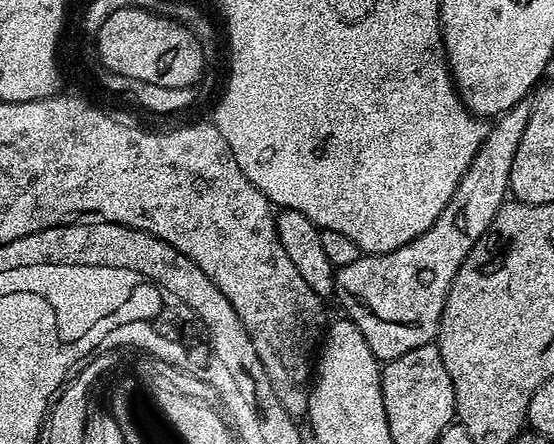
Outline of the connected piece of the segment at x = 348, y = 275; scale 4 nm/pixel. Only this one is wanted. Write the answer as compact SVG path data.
M521 101L487 128L484 143L480 143L480 151L476 151L456 191L452 191L452 199L448 199L444 211L440 211L434 225L428 227L424 235L412 239L412 243L404 243L404 247L391 253L367 253L356 259L356 263L348 263L348 267L336 270L334 297L342 304L342 313L363 332L368 347L379 362L396 359L416 347L431 344L437 338L438 324L442 318L446 296L452 287L452 279L456 279L456 271L460 271L464 259L468 259L472 247L476 247L484 231L488 231L496 211L500 211L500 207L507 200L512 159L516 159L516 147L520 147L524 127L528 127L529 114L530 101Z

